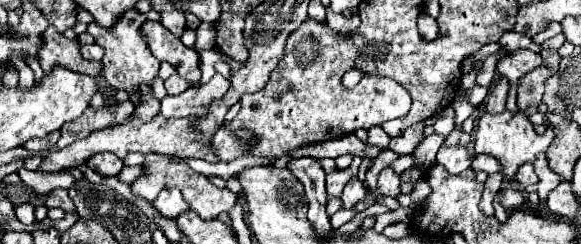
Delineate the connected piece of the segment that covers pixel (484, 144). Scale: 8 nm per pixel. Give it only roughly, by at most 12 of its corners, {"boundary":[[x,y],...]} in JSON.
{"boundary":[[524,111],[484,113],[474,151],[502,163],[512,179],[554,139],[540,135]]}

